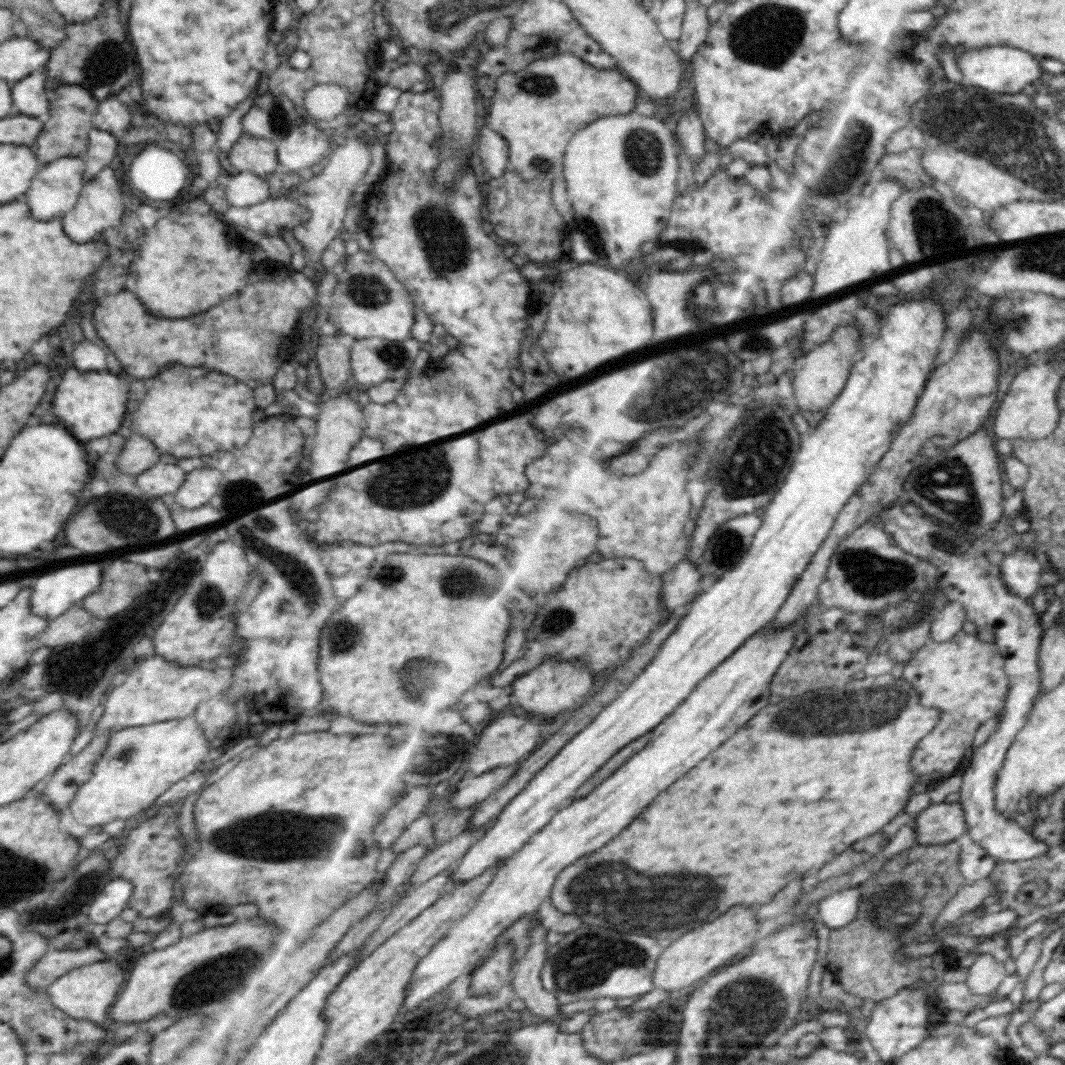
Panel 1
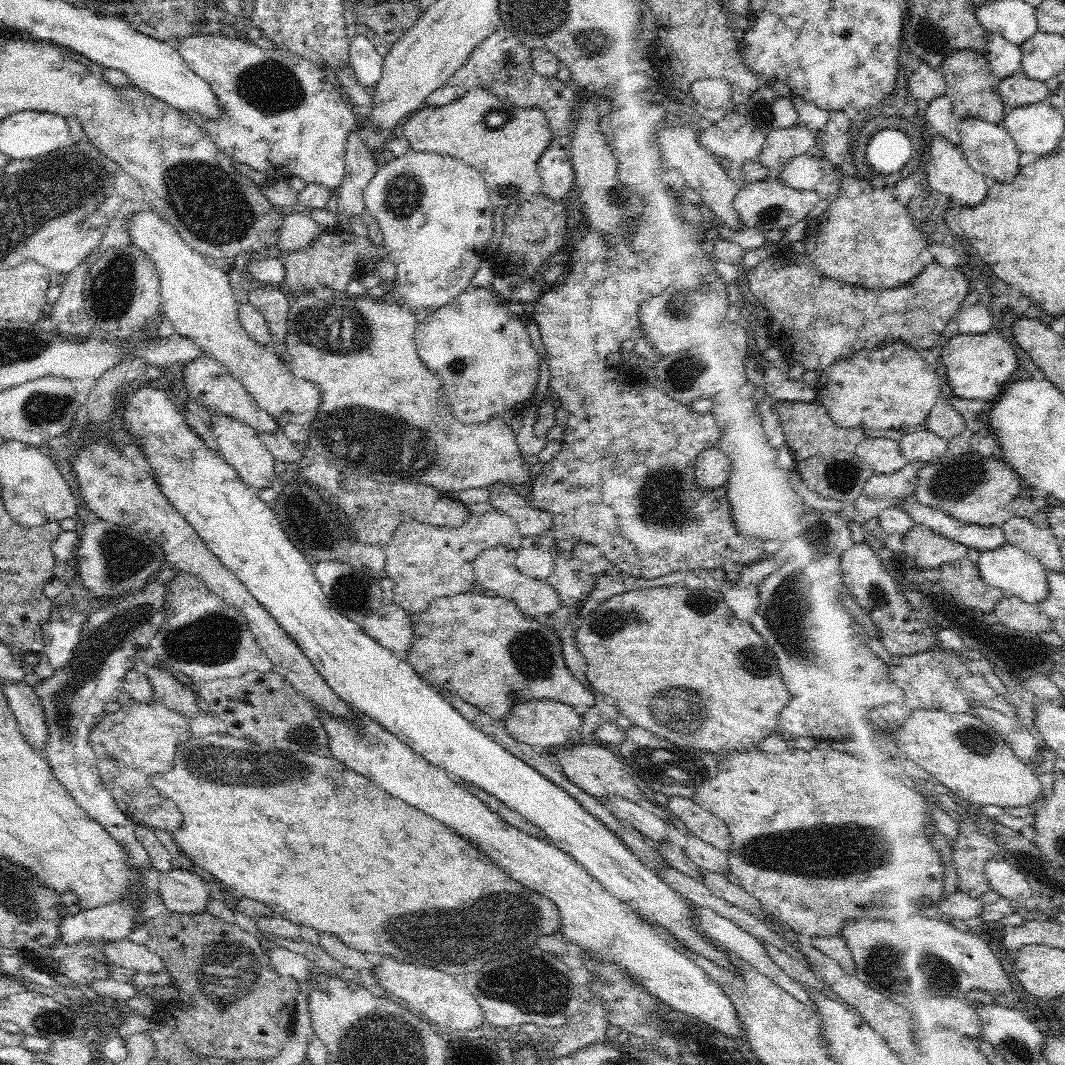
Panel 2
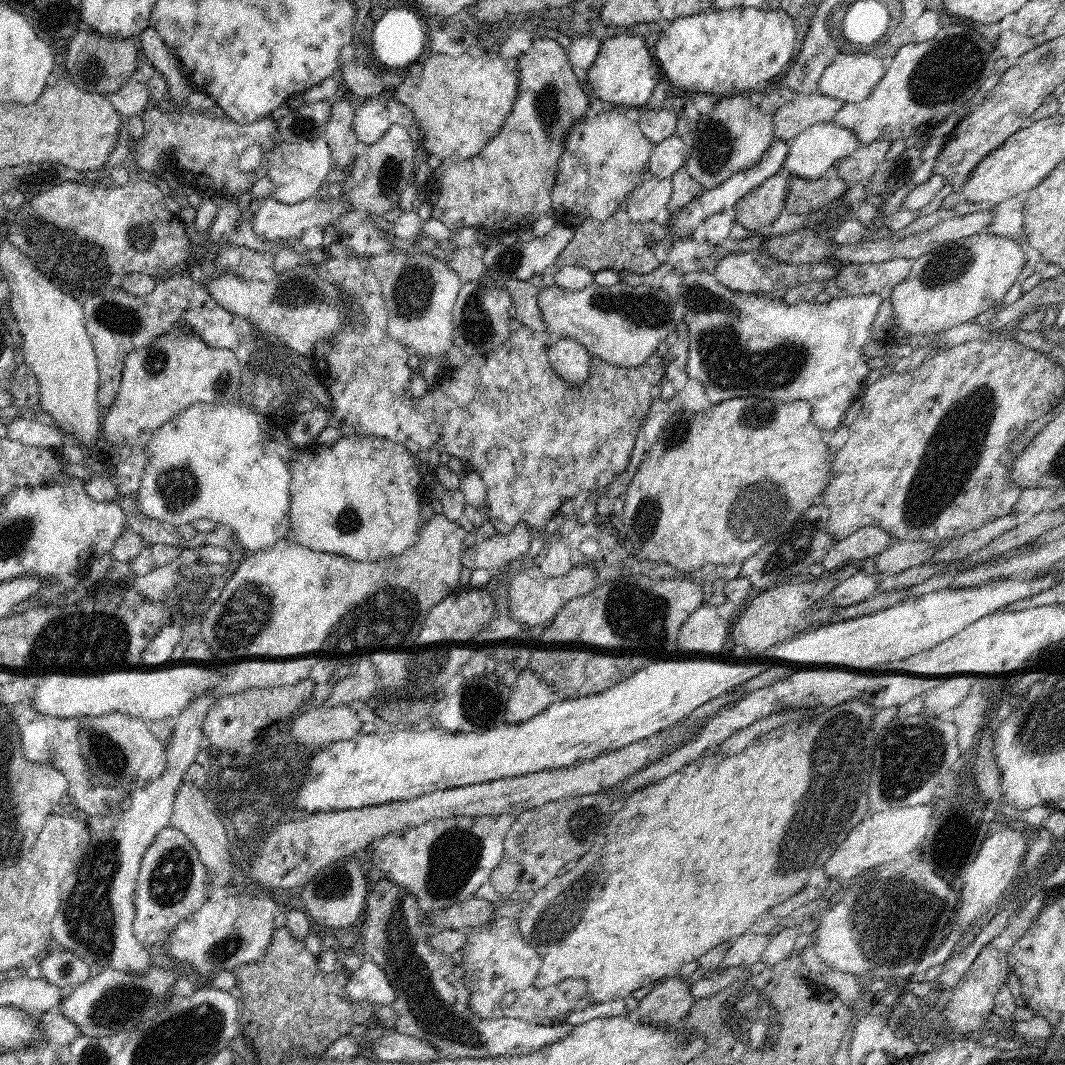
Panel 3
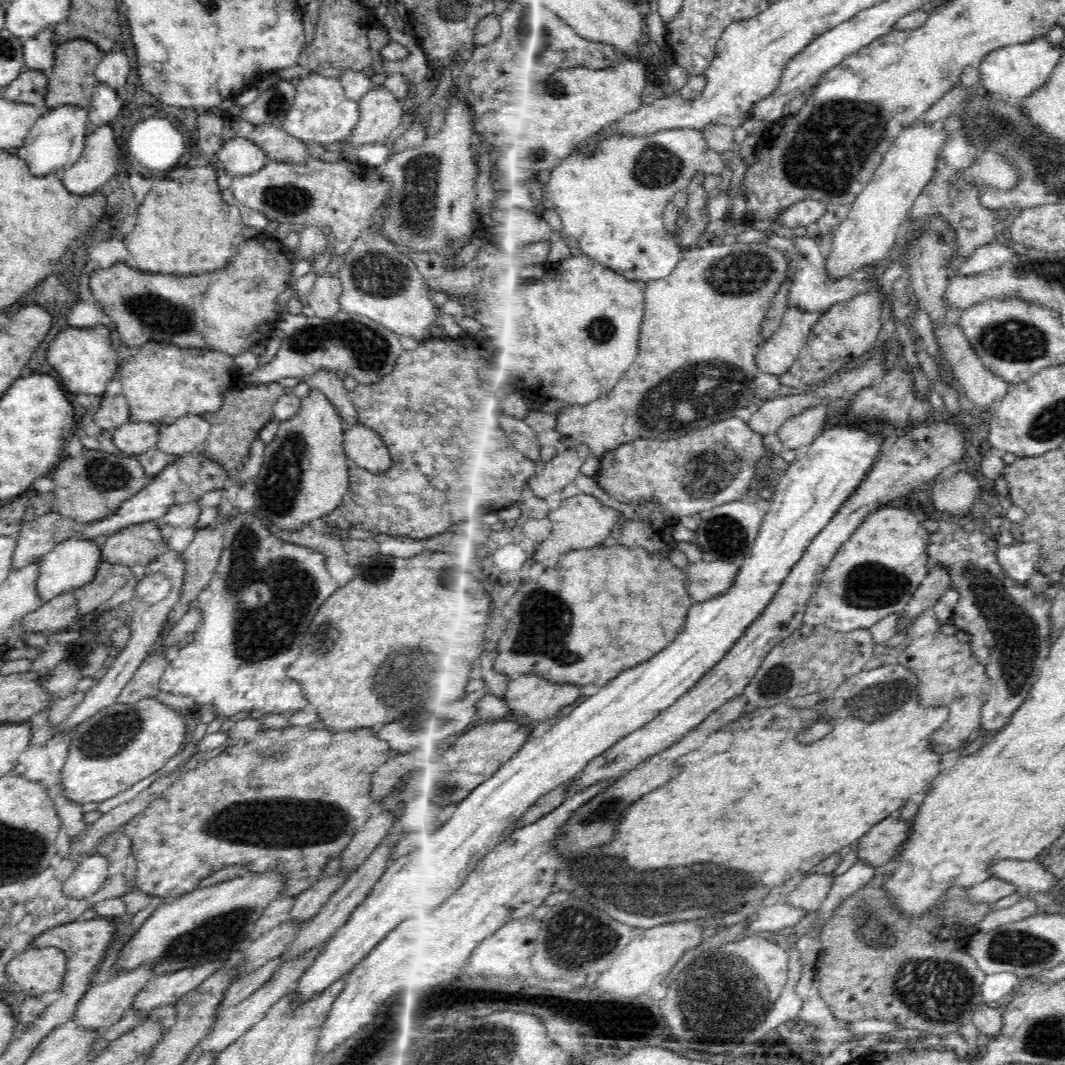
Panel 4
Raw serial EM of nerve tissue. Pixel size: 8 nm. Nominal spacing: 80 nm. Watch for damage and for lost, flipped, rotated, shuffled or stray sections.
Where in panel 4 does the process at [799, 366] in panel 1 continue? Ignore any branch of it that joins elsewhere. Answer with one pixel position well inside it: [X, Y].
[798, 431]

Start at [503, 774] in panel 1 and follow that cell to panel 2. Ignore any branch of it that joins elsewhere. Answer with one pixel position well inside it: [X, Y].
[651, 826]

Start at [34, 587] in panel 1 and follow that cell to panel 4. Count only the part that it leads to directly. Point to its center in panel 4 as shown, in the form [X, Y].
[73, 563]

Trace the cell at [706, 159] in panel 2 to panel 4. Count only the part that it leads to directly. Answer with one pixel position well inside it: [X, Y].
[379, 111]

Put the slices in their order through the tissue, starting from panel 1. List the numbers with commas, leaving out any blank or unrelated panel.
1, 2, 3, 4

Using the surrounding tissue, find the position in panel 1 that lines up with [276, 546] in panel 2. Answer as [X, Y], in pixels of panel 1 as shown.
[796, 486]

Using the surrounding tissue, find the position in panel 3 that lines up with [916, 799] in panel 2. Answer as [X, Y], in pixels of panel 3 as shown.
[965, 347]

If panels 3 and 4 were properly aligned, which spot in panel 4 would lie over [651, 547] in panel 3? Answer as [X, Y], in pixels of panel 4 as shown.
[481, 605]

